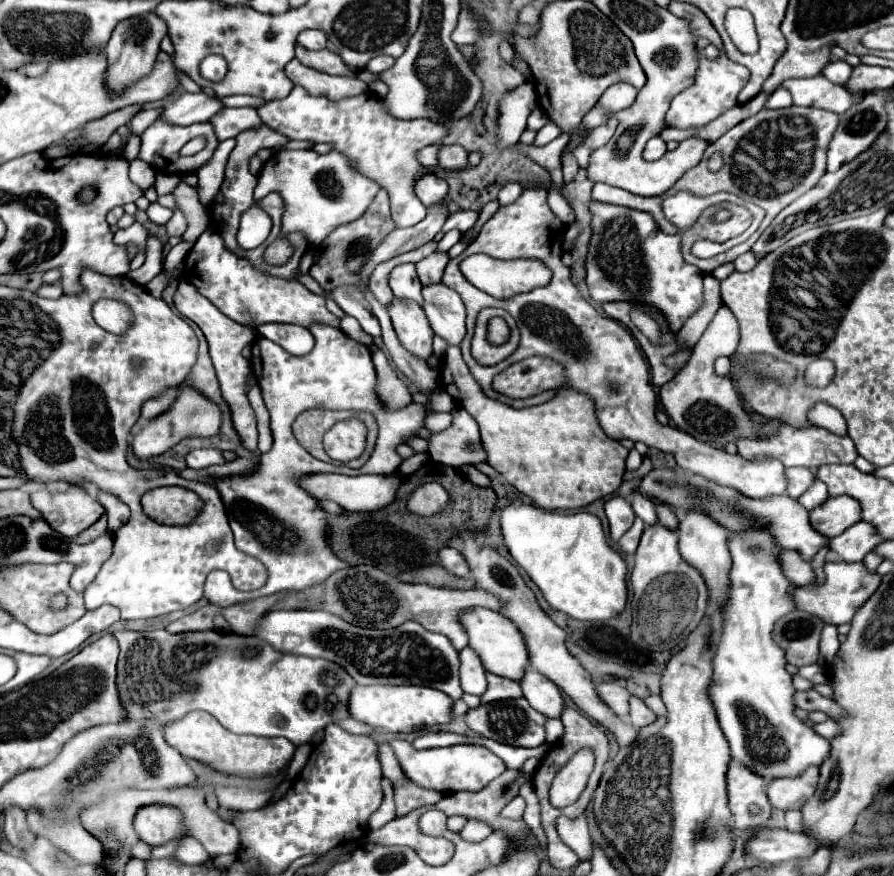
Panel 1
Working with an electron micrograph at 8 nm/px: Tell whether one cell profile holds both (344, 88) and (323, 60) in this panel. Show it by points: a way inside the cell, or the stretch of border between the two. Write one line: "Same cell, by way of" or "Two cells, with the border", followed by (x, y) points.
Two cells, with the border (292, 56), (299, 60), (301, 64), (304, 64), (309, 68), (314, 68), (316, 71), (325, 74), (349, 77), (350, 79), (355, 79), (358, 77)

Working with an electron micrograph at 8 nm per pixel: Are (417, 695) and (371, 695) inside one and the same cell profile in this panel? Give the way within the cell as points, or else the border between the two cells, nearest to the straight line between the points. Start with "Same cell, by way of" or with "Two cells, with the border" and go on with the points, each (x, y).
Same cell, by way of (385, 701)

